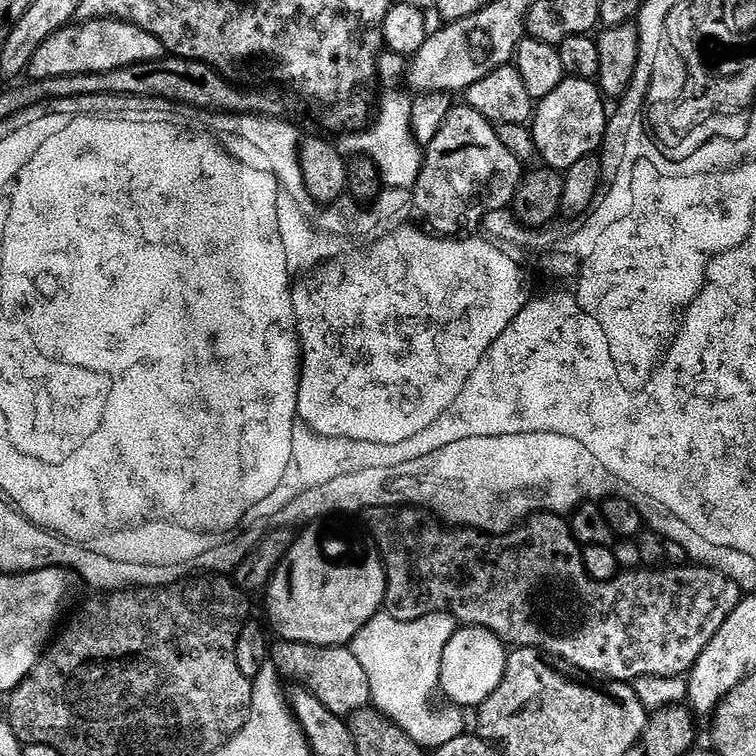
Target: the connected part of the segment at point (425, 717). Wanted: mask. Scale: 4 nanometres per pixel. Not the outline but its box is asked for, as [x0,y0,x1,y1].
[350,612,465,750]

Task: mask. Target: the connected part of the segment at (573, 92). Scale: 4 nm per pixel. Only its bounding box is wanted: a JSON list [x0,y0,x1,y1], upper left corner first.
[530,78,610,170]

